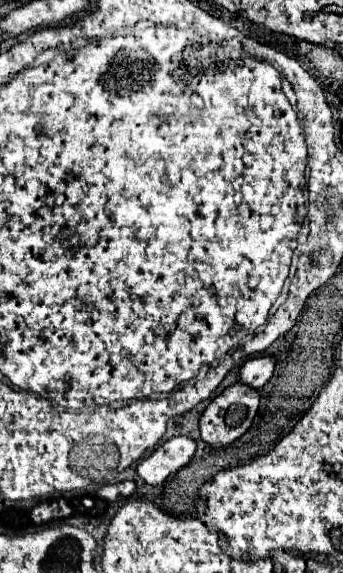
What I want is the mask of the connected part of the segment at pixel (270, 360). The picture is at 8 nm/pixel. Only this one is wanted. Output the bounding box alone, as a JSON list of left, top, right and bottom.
[239,357,275,389]

